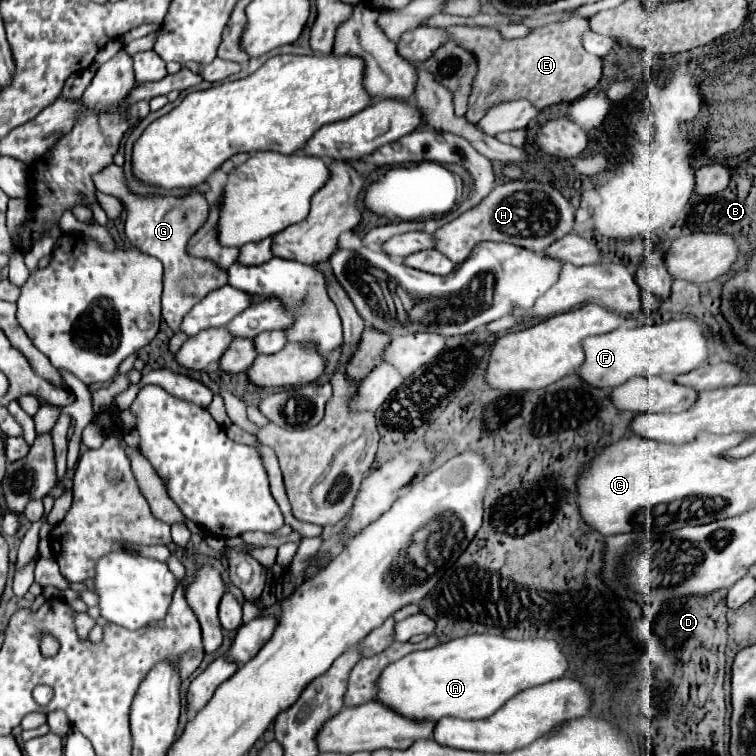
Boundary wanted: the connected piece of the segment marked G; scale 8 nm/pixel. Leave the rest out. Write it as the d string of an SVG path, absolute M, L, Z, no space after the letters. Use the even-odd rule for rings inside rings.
M109 164L105 170L97 172L93 176L95 188L103 194L111 194L125 202L127 206L127 222L125 222L125 234L133 246L137 246L141 252L155 256L163 262L163 318L171 326L173 332L179 330L179 324L183 320L183 314L187 314L199 300L205 298L205 294L221 288L227 284L227 272L217 268L209 260L199 260L195 256L189 256L185 246L187 240L205 224L209 214L207 200L193 192L183 198L175 196L149 196L141 198L127 190L123 180L123 168L117 164Z

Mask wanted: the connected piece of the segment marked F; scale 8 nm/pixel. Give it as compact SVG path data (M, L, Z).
M681 318L591 336L585 340L585 364L581 364L577 374L585 384L593 384L593 388L615 388L633 376L679 376L695 370L705 360L707 340L699 324L691 318Z

